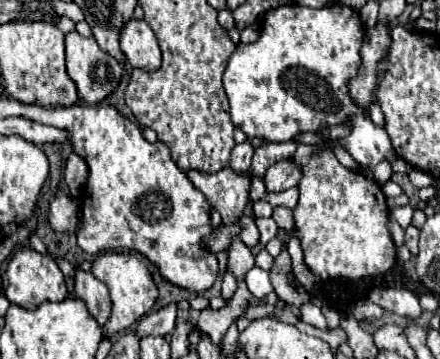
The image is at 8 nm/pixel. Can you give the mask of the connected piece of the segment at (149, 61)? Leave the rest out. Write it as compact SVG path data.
M129 20L121 32L121 50L133 68L153 72L161 66L161 50L145 20Z

